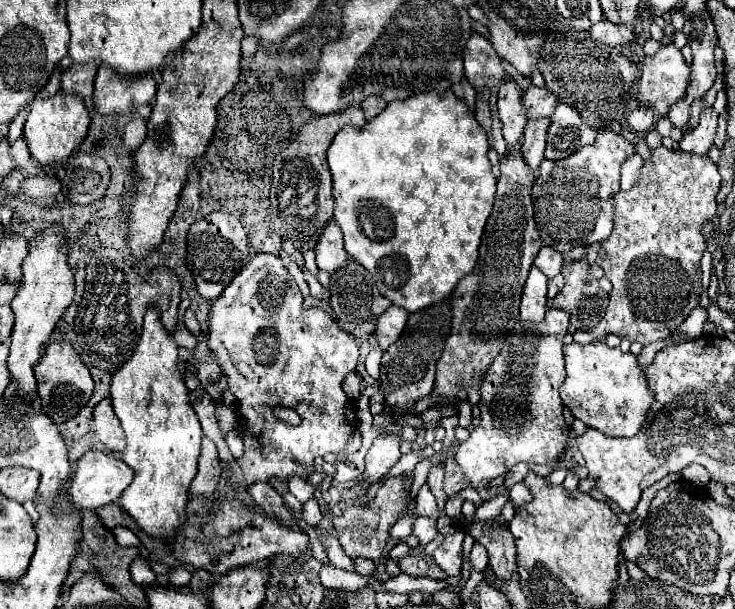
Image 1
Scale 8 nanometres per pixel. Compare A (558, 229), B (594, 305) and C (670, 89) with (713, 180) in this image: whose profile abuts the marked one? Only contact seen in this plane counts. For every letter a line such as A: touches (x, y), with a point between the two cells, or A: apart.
A: touches (612, 221)
B: touches (603, 313)
C: apart

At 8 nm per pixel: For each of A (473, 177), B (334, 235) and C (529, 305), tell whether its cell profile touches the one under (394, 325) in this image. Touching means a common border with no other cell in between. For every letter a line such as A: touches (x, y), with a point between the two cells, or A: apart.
A: touches (400, 307)
B: apart
C: apart

